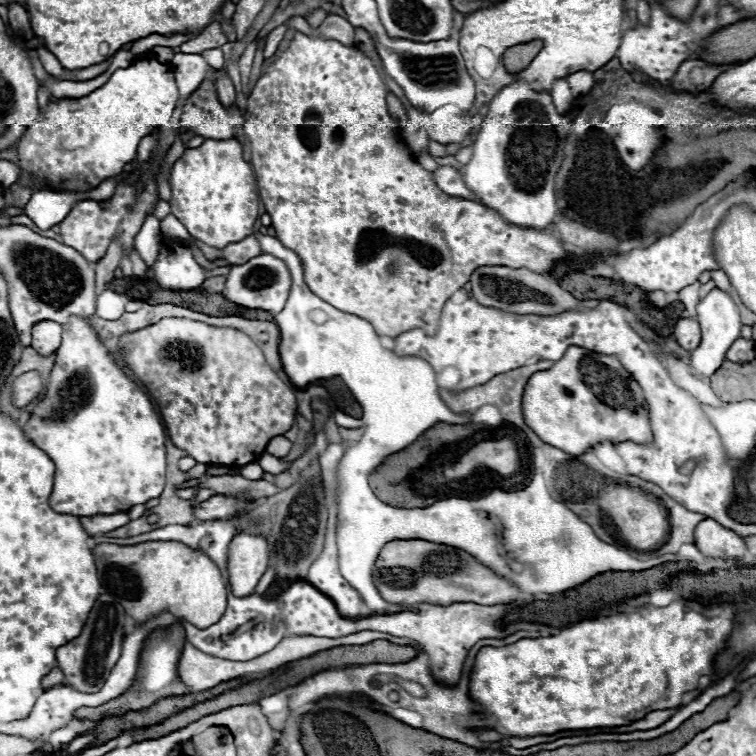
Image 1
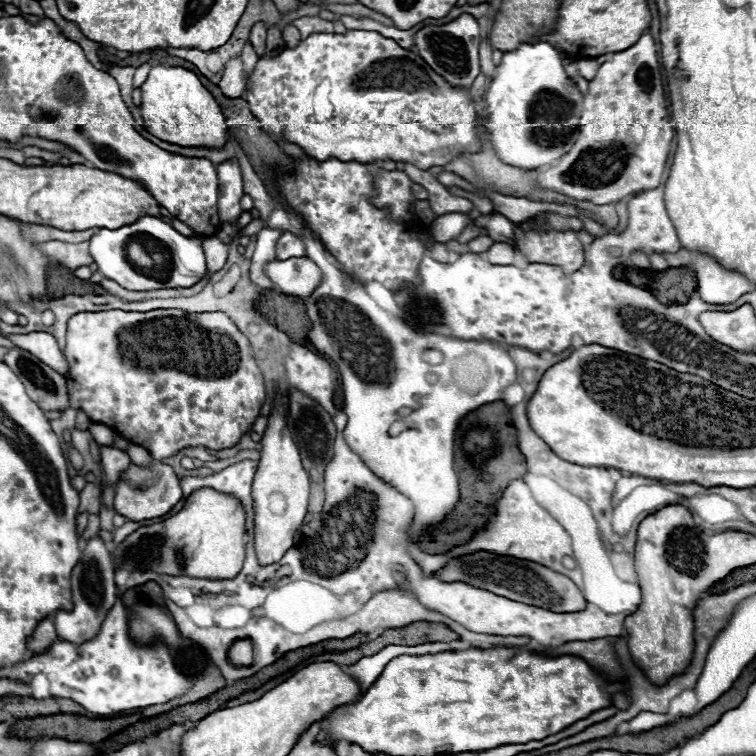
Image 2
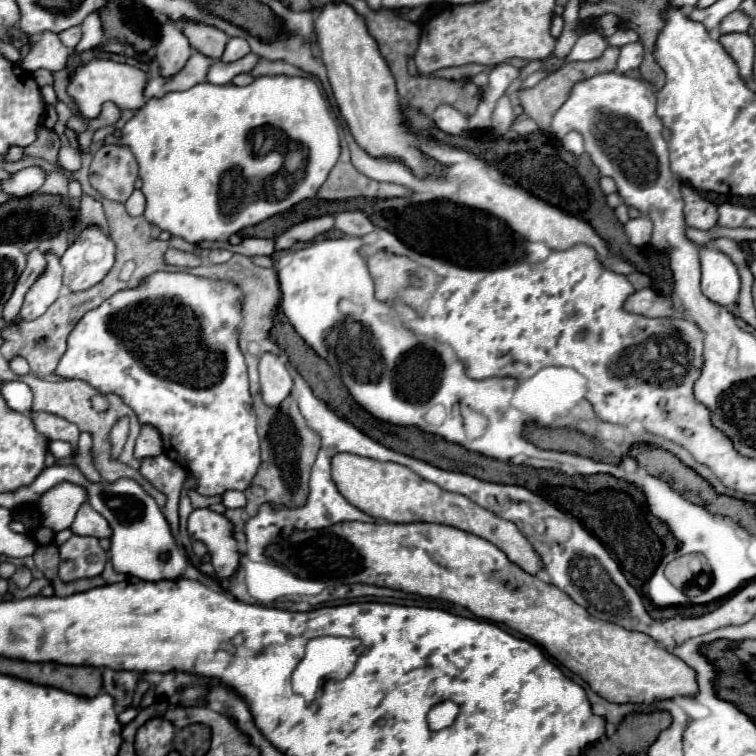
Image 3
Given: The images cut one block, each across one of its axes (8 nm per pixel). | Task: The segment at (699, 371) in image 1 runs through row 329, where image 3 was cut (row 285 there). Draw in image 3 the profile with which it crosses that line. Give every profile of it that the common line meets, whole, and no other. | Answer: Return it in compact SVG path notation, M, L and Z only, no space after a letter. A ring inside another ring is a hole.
M712 246L700 248L702 262L702 294L720 304L732 308L740 294L740 276L734 262Z

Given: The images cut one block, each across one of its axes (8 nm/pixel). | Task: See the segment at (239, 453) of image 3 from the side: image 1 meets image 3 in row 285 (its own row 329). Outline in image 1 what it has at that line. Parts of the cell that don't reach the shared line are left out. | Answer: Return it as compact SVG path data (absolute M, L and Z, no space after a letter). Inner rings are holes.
M166 318L120 340L122 358L142 380L150 396L158 402L168 436L174 446L186 450L200 464L246 466L256 462L274 436L288 432L296 416L296 396L278 374L264 362L260 348L240 330L216 328L186 318Z

